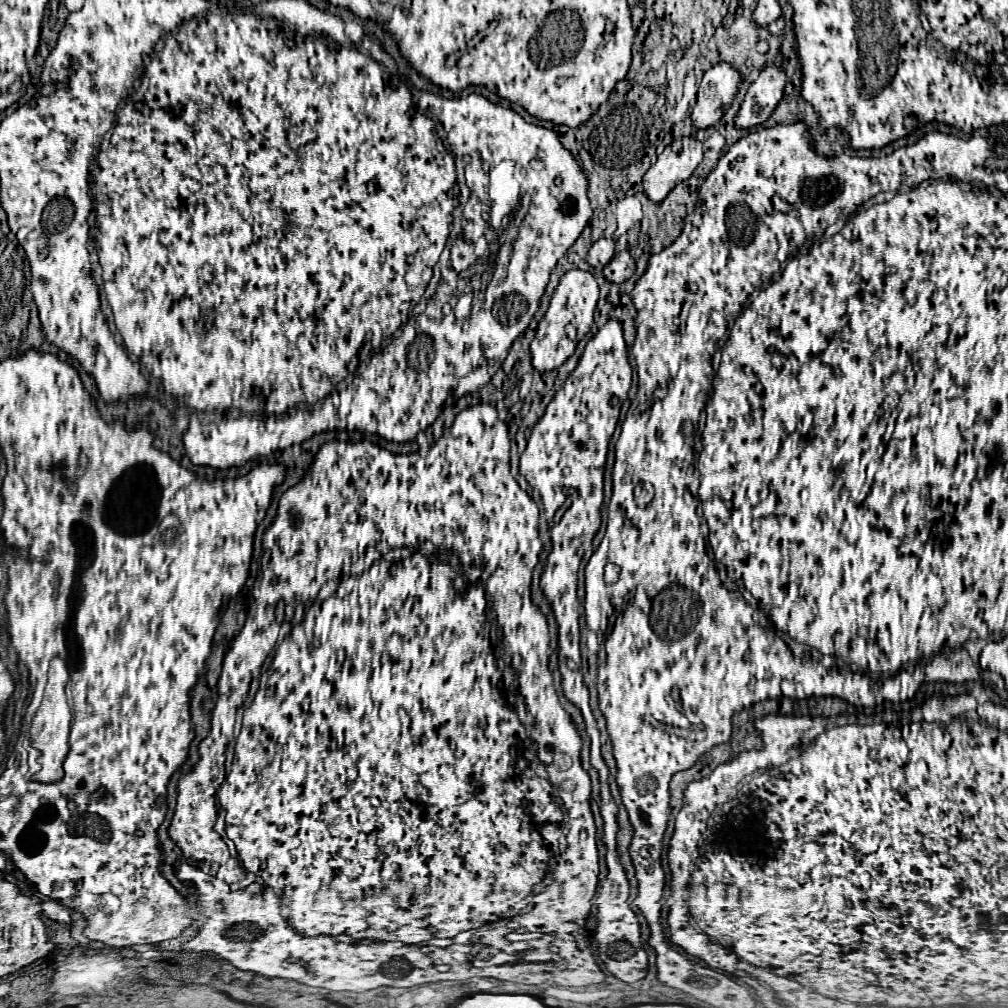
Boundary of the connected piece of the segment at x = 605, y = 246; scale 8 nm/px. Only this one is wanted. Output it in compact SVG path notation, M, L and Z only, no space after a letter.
M599 239L589 249L587 263L591 267L595 267L595 269L601 269L601 267L605 267L611 261L613 255L615 255L615 241L613 239Z

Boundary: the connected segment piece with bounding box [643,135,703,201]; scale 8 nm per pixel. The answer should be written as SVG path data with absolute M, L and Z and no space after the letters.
M679 137L663 149L657 161L643 177L645 193L651 201L663 201L667 193L681 181L689 179L703 161L703 143L695 137Z

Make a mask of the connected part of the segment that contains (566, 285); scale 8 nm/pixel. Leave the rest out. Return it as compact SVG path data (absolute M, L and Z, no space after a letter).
M571 269L561 277L561 281L553 293L551 305L549 305L545 317L539 321L535 339L531 343L533 367L537 371L557 369L573 355L577 343L591 331L597 297L599 297L599 287L597 287L597 279L593 273L581 271L581 269Z

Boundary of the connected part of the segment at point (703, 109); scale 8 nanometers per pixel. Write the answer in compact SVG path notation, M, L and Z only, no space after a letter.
M721 61L705 71L703 81L697 91L697 105L693 109L695 127L717 125L723 113L729 109L737 95L741 83L741 73L727 61Z

